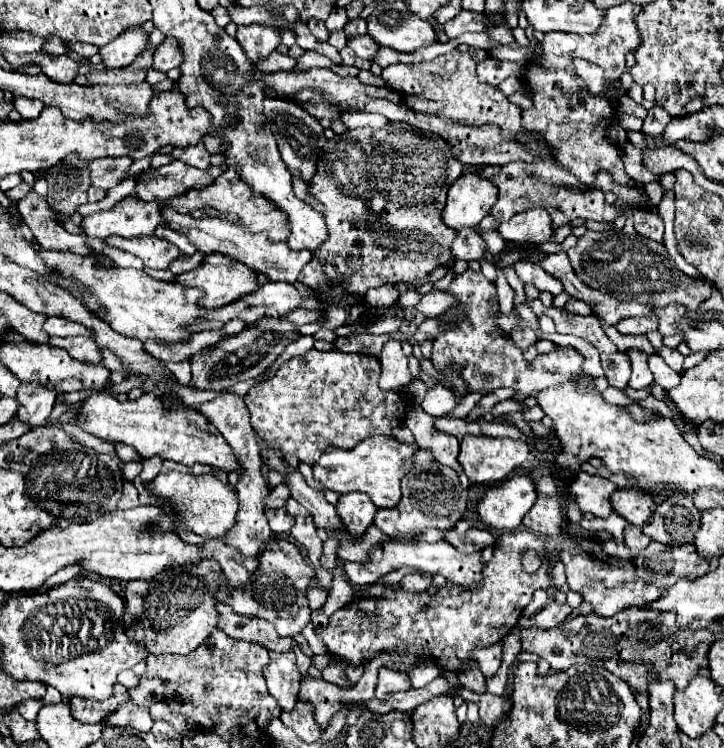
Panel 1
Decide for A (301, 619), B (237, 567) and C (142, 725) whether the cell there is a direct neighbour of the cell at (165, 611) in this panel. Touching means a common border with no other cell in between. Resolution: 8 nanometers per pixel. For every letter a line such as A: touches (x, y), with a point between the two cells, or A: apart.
A: touches (217, 592)
B: touches (221, 568)
C: apart

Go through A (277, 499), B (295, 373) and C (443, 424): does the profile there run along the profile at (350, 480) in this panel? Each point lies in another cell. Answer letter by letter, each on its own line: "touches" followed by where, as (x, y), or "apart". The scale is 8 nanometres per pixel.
A: apart
B: touches (352, 446)
C: apart

